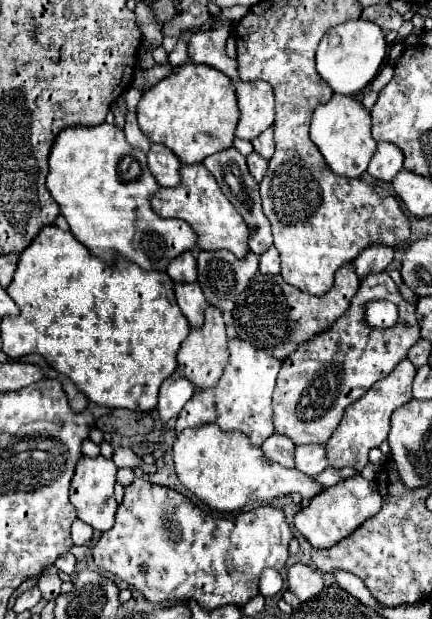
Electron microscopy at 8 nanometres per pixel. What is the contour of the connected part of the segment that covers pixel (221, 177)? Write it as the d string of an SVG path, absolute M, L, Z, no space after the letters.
M227 148L223 152L217 152L213 156L207 156L203 160L203 166L215 176L219 188L223 190L223 194L229 198L229 202L237 208L237 212L243 216L245 224L249 226L249 250L255 254L263 254L269 246L273 246L273 234L271 234L271 226L267 216L261 210L261 198L259 198L259 184L255 182L255 178L249 174L247 170L247 162L245 158L239 154L237 148Z

